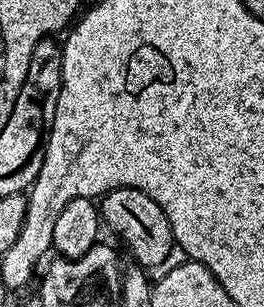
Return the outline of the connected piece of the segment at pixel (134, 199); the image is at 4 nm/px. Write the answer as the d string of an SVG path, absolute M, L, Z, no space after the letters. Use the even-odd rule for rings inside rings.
M133 187L114 188L101 198L101 218L106 227L108 225L111 231L122 238L138 267L152 270L161 265L164 267L169 262L167 260L175 250L172 227L165 212L151 195Z

